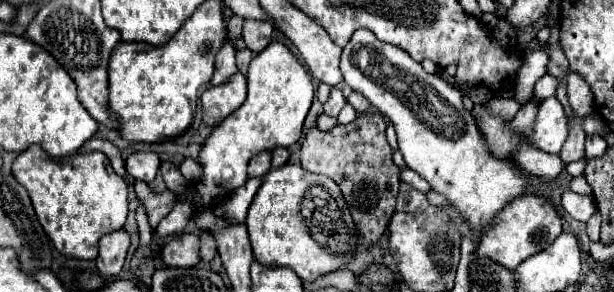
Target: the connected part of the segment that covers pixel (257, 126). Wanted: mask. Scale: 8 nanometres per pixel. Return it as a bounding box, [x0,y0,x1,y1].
[197,42,315,206]

